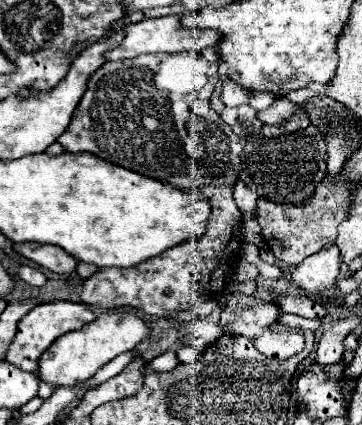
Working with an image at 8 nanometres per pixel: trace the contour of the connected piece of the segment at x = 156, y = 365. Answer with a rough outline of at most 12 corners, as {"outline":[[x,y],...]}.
{"outline":[[164,352],[148,362],[154,372],[168,372],[178,366],[174,352]]}

